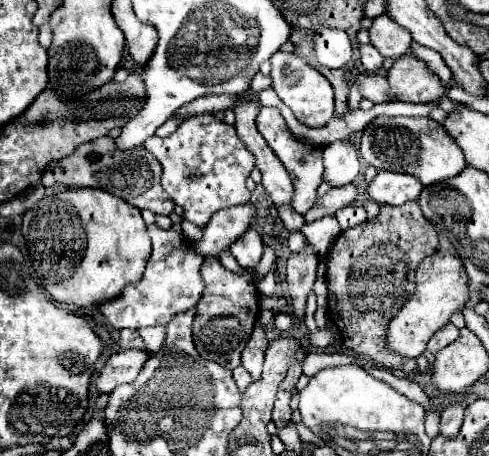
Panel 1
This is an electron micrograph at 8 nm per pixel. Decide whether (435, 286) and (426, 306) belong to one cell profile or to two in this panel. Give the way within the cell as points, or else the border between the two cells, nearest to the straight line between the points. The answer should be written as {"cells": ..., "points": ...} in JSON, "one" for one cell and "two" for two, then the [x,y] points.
{"cells":"one","points":[[434,297]]}

